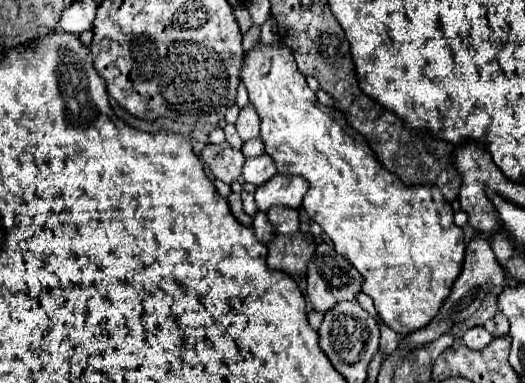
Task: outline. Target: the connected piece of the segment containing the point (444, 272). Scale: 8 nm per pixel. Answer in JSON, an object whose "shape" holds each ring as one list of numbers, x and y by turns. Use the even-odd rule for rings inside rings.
{"shape":[[275,41,273,45,255,45,255,49,245,55,245,63,243,63,243,69,241,69,241,79,249,91,249,101,255,105,257,113,259,113,259,119,261,119,261,139,265,143,265,151,275,159,275,165,277,165,277,171,283,173,283,175,301,175,309,181,309,191,303,199,303,209,307,211,307,215,311,217,311,221,319,223,321,229,327,233,327,237,333,241,333,247,339,255,347,257,353,267,361,273,363,277,363,283,361,283,361,291,367,293,373,303,375,303,375,309,379,313,379,317,397,333,413,333,413,331,419,331,423,327,427,327,433,317,441,311,443,307,443,301,449,297,451,293,451,287,455,283,455,279,459,277,461,273,461,265,463,265,463,255,465,255,465,239,463,239,463,231,453,223,453,209,451,205,445,201,445,197,441,195,441,191,437,187,431,185,431,189,427,189,427,185,419,185,419,189,407,189,405,185,399,185,399,181,395,181,395,175,393,173,387,173,387,169,383,169,379,165,379,161,375,159,375,155,371,153,367,141,353,141,341,127,341,123,337,121,335,117,335,111,321,105,315,97,315,93,309,89,305,77,299,73,297,65,295,65,295,59,293,59,293,53,279,45,279,41]]}

